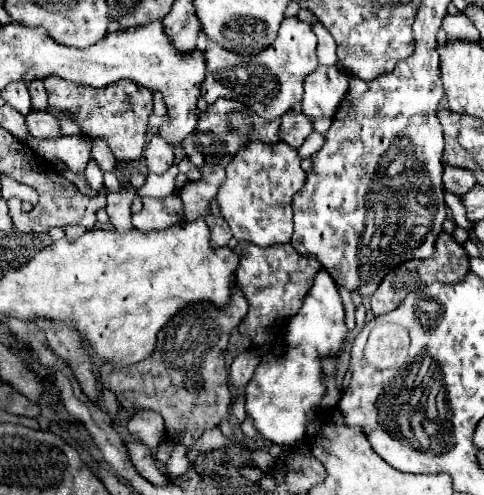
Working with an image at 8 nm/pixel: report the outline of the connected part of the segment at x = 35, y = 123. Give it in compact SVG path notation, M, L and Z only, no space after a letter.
M34 112L26 116L26 126L30 136L34 138L58 138L60 124L50 112Z

